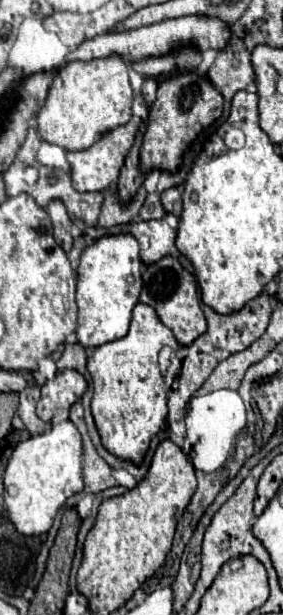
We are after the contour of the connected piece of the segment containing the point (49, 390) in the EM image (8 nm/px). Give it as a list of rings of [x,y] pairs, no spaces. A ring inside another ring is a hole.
[[[75,369],[57,371],[53,379],[47,379],[41,387],[41,399],[37,403],[37,413],[43,421],[51,421],[57,409],[69,409],[87,389],[85,377]]]

